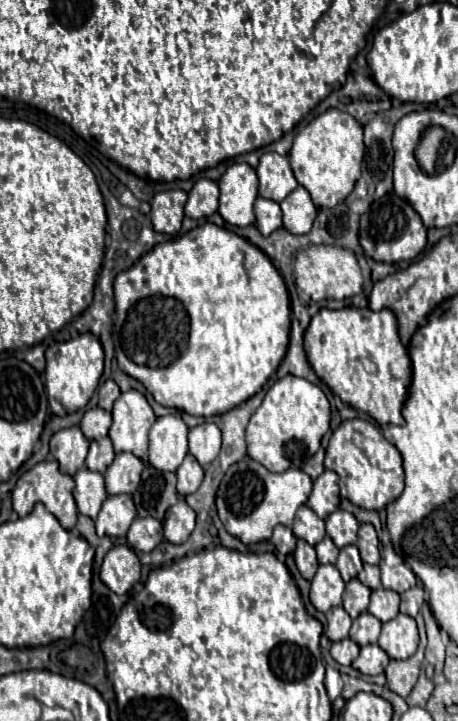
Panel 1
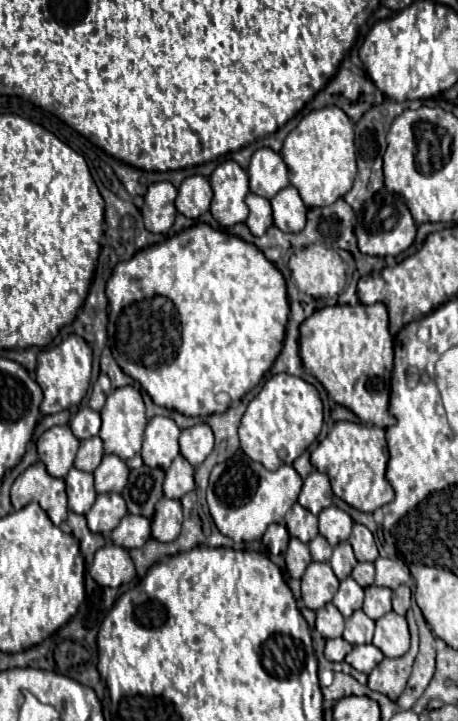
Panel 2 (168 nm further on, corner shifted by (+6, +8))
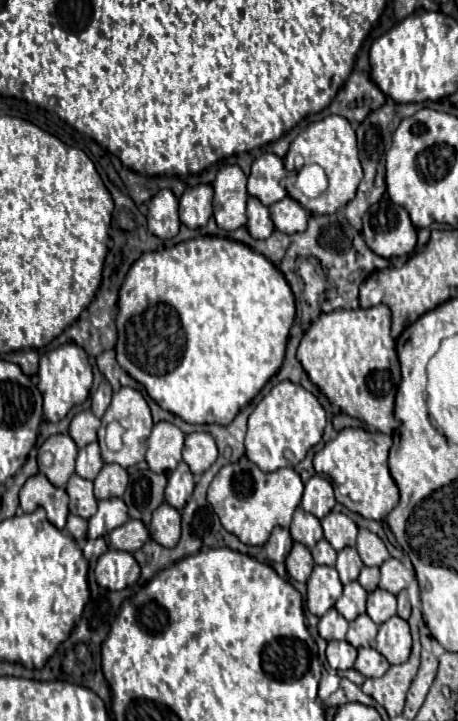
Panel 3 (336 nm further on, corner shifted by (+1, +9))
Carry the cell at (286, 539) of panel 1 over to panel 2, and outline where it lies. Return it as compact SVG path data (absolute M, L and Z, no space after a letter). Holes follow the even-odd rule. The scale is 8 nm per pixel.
M269 524L265 536L263 536L263 544L267 546L267 550L271 554L283 554L287 550L289 544L289 532L285 528L285 524Z

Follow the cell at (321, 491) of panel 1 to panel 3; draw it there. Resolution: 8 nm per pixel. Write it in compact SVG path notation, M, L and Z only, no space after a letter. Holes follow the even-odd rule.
M310 477L310 481L304 487L304 495L302 495L302 509L312 513L314 517L322 519L324 515L328 515L332 511L332 507L336 505L334 499L334 491L330 481L326 481L324 477Z

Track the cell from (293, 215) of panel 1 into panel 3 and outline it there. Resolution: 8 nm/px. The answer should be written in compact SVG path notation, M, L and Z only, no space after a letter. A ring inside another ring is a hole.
M284 197L282 201L274 203L270 207L270 217L272 217L274 227L286 235L302 233L306 229L306 221L308 221L306 209L302 209L302 205L298 205L290 197Z

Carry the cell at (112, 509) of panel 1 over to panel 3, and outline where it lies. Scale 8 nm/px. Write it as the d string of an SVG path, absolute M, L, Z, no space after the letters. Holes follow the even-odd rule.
M106 499L98 501L98 511L88 519L87 536L90 539L98 539L108 535L112 529L128 521L128 509L122 499Z

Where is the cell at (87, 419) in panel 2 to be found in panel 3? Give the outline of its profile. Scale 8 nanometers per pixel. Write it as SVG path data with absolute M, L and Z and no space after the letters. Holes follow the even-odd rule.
M82 411L72 419L68 433L78 447L86 447L88 443L96 441L98 427L100 427L100 419L94 417L92 411Z

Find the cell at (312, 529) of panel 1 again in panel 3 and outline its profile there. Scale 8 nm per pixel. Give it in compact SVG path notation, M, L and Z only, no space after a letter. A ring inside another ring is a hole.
M298 507L290 525L290 535L294 541L312 549L322 539L320 521L312 513L306 513L302 507Z

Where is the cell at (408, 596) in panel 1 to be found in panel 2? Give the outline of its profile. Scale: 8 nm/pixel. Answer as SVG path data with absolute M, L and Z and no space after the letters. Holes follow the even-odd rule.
M403 584L397 590L393 590L393 610L403 616L409 610L409 606L411 606L411 588Z

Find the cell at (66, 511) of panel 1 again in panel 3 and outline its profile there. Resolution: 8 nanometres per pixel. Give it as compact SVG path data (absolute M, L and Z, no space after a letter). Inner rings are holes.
M34 475L30 477L20 493L20 507L24 513L32 513L38 507L46 509L48 521L62 529L66 525L68 517L68 497L64 489L58 489L50 485L50 481L44 475Z

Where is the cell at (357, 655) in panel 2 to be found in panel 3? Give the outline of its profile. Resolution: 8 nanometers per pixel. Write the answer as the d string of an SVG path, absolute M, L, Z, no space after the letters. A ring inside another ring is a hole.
M358 649L358 659L354 663L354 669L360 671L364 677L382 677L388 671L390 663L386 657L382 657L376 649Z

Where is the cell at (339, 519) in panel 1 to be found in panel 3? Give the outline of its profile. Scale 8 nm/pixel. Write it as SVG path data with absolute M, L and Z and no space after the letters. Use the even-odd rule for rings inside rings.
M328 513L322 519L322 529L324 529L326 541L330 541L330 545L336 551L342 551L344 547L354 547L356 545L358 527L344 513Z

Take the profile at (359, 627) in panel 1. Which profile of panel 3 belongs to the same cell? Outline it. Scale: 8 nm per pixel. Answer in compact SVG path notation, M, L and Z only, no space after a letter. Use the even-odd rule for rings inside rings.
M360 615L360 617L356 617L350 623L346 641L352 647L356 647L356 649L360 649L360 647L374 647L376 631L378 631L378 625L368 615Z

